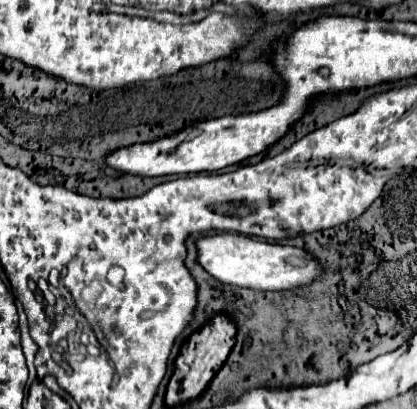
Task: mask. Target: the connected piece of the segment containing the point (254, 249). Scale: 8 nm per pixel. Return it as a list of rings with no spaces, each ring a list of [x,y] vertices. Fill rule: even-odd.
[[[222,232],[214,236],[202,236],[196,242],[198,264],[216,280],[244,286],[252,290],[286,290],[296,288],[298,284],[306,284],[306,280],[314,280],[318,276],[318,262],[314,262],[304,250],[280,244],[254,239],[253,237]]]

